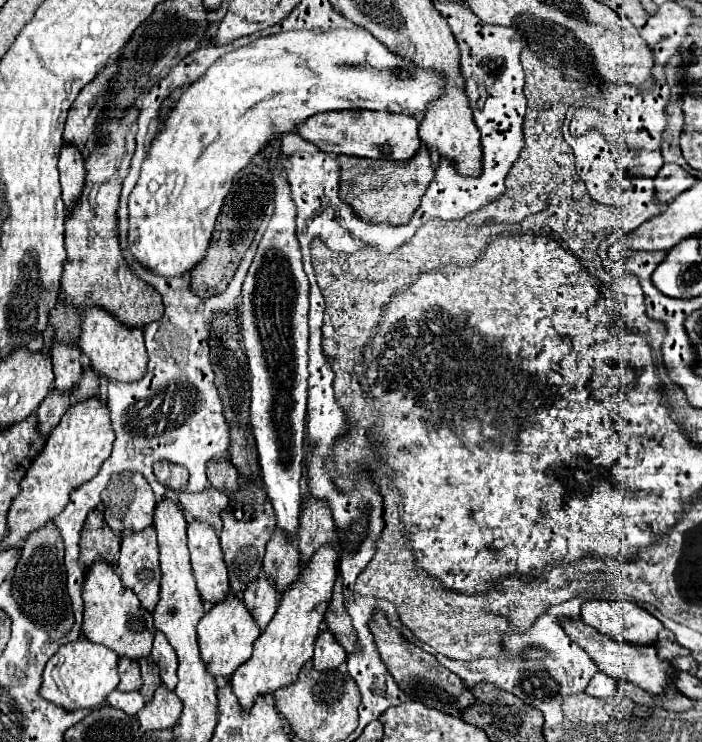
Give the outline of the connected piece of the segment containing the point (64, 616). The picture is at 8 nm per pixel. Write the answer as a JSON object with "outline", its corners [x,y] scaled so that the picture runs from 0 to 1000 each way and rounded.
{"outline":[[[71,705],[54,718],[46,718],[31,737],[31,748],[17,775],[17,802],[37,832],[68,850],[74,861],[88,861],[105,842],[105,826],[100,805],[94,799],[94,767],[91,767],[91,735],[83,713]]]}

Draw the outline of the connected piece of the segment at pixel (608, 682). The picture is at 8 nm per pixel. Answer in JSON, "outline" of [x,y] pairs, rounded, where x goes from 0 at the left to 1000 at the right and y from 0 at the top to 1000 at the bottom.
{"outline":[[[852,904],[852,907],[843,912],[835,934],[843,937],[843,939],[855,939],[855,942],[875,939],[875,937],[880,937],[880,918],[875,918],[875,912]]]}

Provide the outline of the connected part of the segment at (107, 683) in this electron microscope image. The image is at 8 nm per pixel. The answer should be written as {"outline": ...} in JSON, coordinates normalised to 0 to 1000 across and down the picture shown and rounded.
{"outline":[[[111,861],[105,867],[88,869],[66,894],[60,907],[57,939],[91,953],[91,956],[137,956],[148,950],[151,939],[168,923],[168,883],[148,869],[134,869],[123,861]]]}

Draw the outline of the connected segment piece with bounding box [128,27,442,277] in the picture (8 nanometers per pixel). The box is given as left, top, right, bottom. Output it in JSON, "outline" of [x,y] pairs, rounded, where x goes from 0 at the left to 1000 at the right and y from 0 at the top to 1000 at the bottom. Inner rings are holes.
{"outline":[[[504,36],[504,39],[479,39],[479,42],[464,42],[464,44],[450,44],[450,42],[407,42],[407,44],[393,44],[393,47],[382,47],[373,53],[365,53],[336,69],[328,69],[322,74],[316,74],[282,109],[276,109],[271,117],[265,117],[248,144],[248,150],[242,152],[239,163],[236,163],[236,174],[217,190],[217,201],[214,209],[208,212],[208,217],[202,220],[202,230],[199,230],[199,241],[191,252],[191,257],[182,265],[182,336],[185,341],[194,346],[194,352],[231,373],[251,373],[259,368],[271,368],[293,344],[293,333],[299,325],[299,317],[305,311],[305,301],[308,292],[313,287],[313,279],[319,274],[319,265],[325,263],[328,252],[330,252],[330,241],[336,239],[336,233],[342,228],[348,228],[356,214],[387,187],[387,182],[393,179],[407,179],[407,177],[419,177],[425,166],[436,163],[442,155],[459,152],[459,150],[476,150],[476,147],[533,147],[533,150],[558,150],[558,152],[578,152],[587,158],[598,158],[607,147],[607,142],[613,139],[613,133],[624,131],[630,125],[630,106],[624,98],[610,98],[601,96],[595,90],[590,90],[584,82],[561,74],[558,69],[553,69],[538,53],[533,53],[521,39]]]}

